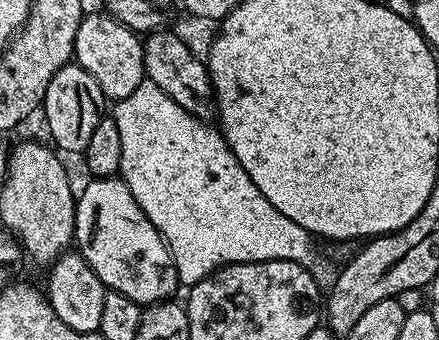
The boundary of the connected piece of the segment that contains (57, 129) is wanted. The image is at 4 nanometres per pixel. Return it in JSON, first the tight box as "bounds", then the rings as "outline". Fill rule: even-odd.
{"bounds":[42,62,106,153],"outline":[[[75,62],[63,64],[54,74],[54,78],[50,78],[50,86],[46,86],[46,94],[42,101],[44,120],[48,123],[49,134],[52,135],[51,143],[61,153],[83,153],[85,146],[90,142],[90,134],[94,134],[94,126],[98,126],[102,119],[100,107],[103,104],[106,104],[106,97],[96,79]]]}

